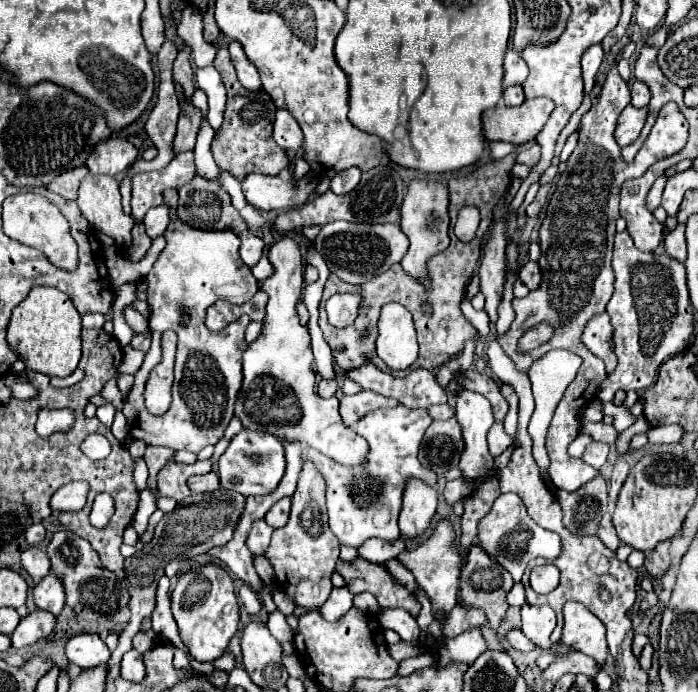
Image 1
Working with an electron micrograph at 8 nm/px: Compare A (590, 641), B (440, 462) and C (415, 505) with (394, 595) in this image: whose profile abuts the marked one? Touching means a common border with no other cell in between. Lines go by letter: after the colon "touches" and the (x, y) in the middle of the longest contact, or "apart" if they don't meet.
A: apart
B: apart
C: apart

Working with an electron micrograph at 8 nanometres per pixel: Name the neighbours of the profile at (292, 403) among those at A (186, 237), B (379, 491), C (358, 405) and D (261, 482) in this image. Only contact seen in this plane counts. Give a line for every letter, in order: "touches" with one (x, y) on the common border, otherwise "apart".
A: touches (242, 378)
B: touches (335, 459)
C: touches (341, 417)
D: touches (264, 431)

